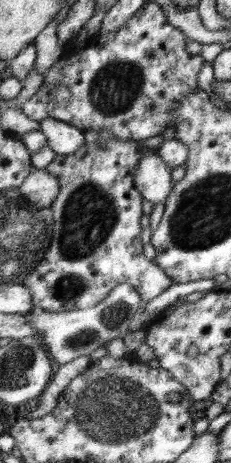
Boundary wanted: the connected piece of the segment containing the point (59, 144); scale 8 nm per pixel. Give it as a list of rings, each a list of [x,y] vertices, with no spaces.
[[[47,118],[39,125],[48,147],[58,155],[72,155],[85,144],[85,135],[80,129],[67,126],[58,119]]]

